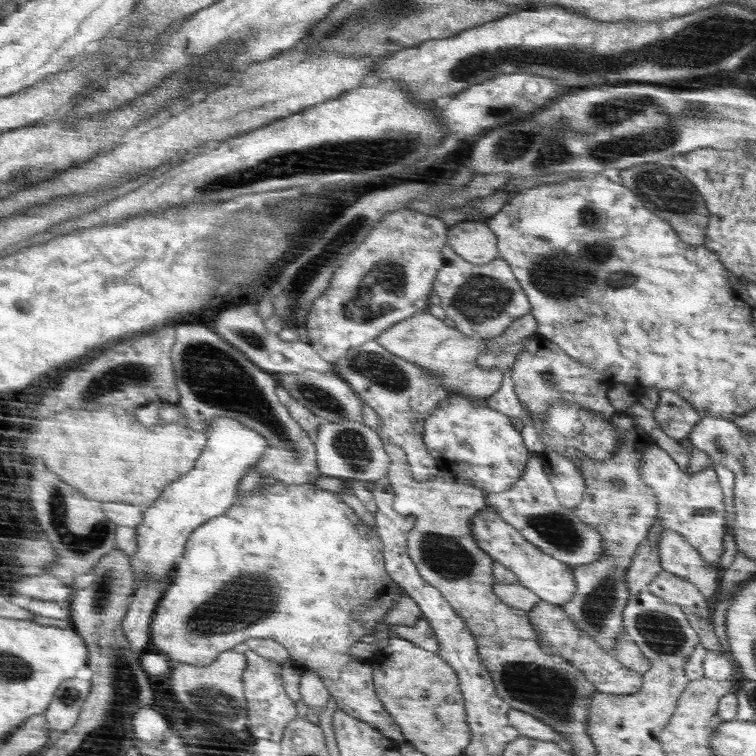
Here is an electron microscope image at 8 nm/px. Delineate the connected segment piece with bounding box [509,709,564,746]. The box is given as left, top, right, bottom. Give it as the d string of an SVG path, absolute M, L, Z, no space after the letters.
M512 709L509 712L511 724L521 733L531 739L550 741L558 745L564 744L562 734L556 728L550 728L544 721L538 720L536 716L530 716L530 713Z

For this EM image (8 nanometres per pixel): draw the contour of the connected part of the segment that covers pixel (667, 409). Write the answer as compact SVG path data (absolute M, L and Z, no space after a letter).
M672 390L660 392L659 404L652 413L662 432L676 441L688 438L702 418L693 405Z

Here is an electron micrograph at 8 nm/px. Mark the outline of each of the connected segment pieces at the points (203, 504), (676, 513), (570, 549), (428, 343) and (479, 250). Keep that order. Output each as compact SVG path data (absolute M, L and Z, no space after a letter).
M220 417L212 420L208 427L205 432L208 446L197 459L196 466L162 490L157 502L144 509L141 524L136 527L138 550L132 560L134 573L140 581L146 574L150 574L154 580L168 580L166 572L174 568L176 558L185 554L186 542L189 542L193 531L233 507L239 497L240 478L268 451L268 441L242 421Z
M657 445L646 449L641 476L653 489L659 506L657 517L664 528L674 530L688 541L704 561L716 562L724 554L724 504L720 478L713 465L706 465L694 474L686 473L672 457Z
M541 456L530 459L525 474L512 487L504 492L489 493L486 502L489 508L497 510L502 521L513 525L530 544L537 545L542 552L572 568L594 563L606 551L601 533L584 524L573 514L572 509L561 504Z
M429 312L418 313L409 319L394 324L389 330L378 335L378 344L389 349L396 356L402 359L413 361L427 372L438 373L441 376L443 386L451 392L449 397L463 396L470 400L488 400L495 395L504 383L503 373L498 370L485 370L478 368L477 360L484 351L500 351L506 343L518 343L528 335L537 332L537 317L522 315L522 318L514 320L512 326L501 335L494 337L494 340L485 342L483 339L468 337L462 334L448 321L438 319Z
M485 220L460 221L450 225L447 245L471 263L483 265L499 256L497 238Z

